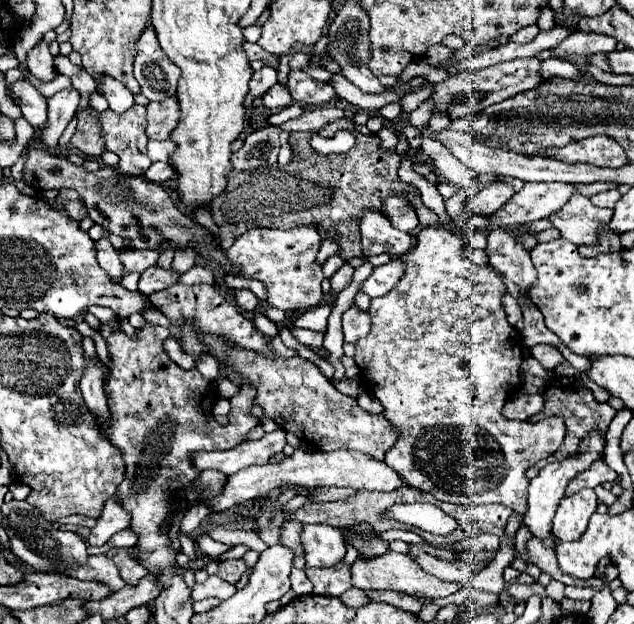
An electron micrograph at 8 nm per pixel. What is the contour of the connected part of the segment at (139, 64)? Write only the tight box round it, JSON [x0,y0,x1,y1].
[134,26,180,102]

